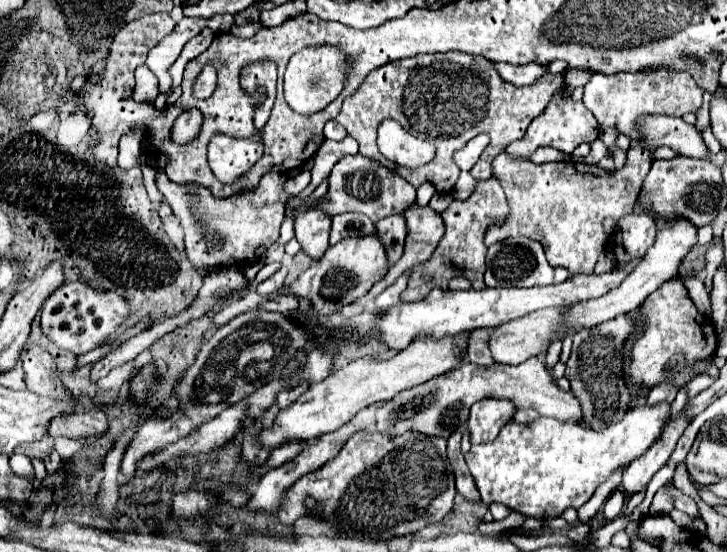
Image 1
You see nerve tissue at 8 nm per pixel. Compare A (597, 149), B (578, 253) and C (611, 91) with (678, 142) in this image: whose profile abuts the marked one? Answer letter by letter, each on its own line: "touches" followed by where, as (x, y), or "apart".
A: apart
B: touches (644, 146)
C: touches (650, 113)

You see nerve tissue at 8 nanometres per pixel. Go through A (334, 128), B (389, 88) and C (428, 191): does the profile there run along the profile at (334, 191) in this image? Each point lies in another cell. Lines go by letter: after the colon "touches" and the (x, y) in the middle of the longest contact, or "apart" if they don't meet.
A: apart
B: touches (388, 169)
C: touches (415, 196)

